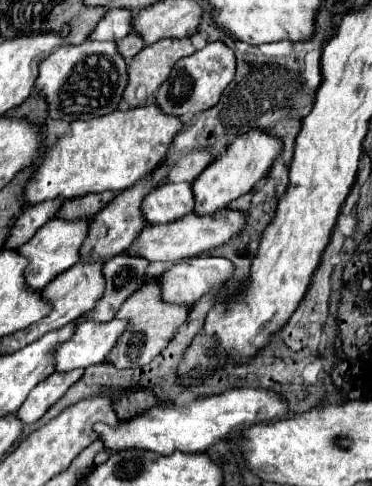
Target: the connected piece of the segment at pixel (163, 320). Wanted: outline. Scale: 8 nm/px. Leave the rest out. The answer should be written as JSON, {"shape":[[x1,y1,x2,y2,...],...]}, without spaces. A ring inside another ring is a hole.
{"shape":[[151,279,149,283,145,283,139,291,135,291,123,303,123,307,117,311,115,317,117,319,121,319,121,317,123,319,131,319,131,323,127,325,127,331,123,333,123,337,119,337,119,343,117,343,115,351,111,351,107,361,113,363,117,369,143,367,143,365,151,363,169,345,169,341,173,339,177,329,187,321,189,307,165,303,161,299,161,285,159,285,159,281]]}

